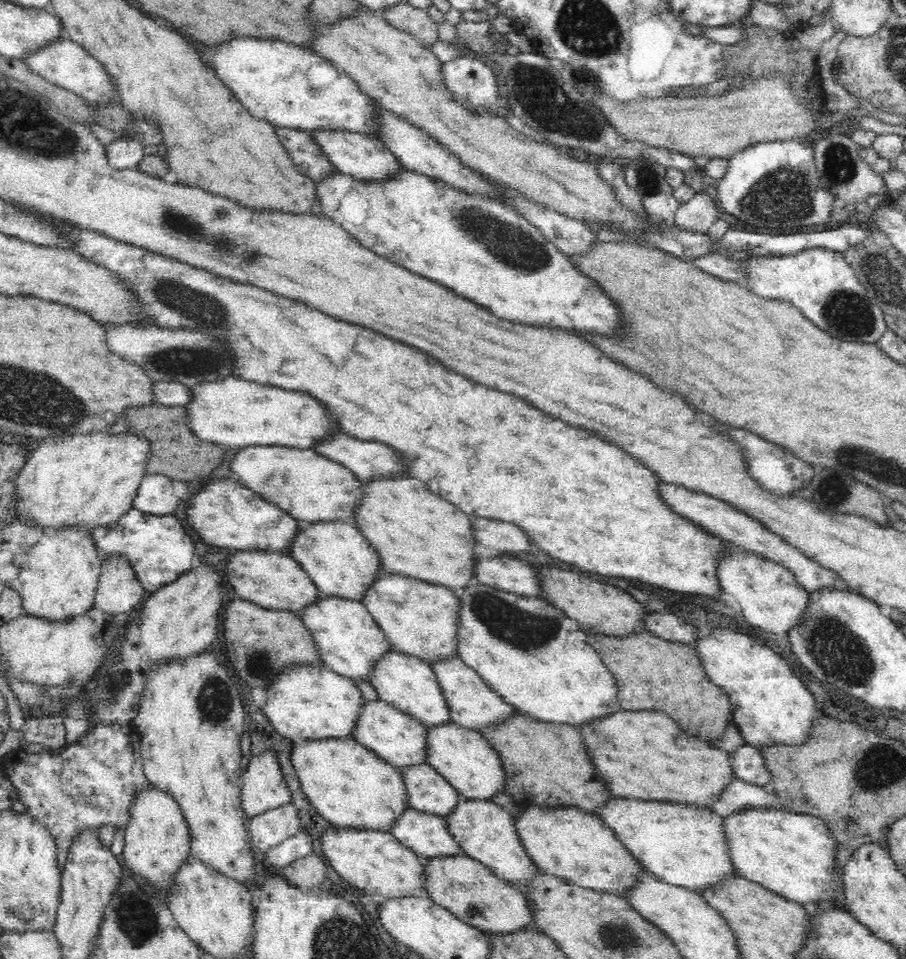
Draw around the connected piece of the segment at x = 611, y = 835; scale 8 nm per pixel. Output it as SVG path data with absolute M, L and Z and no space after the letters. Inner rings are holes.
M528 807L515 816L522 843L546 874L562 876L568 884L615 895L630 894L647 870L604 820L578 807Z

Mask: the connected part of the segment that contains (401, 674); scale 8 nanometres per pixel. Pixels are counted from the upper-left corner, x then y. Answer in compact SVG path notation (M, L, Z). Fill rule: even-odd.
M396 650L384 656L374 668L370 684L378 692L378 698L390 706L405 712L416 720L420 719L427 727L441 727L452 722L450 707L445 692L438 681L432 664L425 660Z

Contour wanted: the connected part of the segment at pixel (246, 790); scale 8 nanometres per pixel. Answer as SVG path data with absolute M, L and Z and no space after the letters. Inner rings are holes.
M262 750L262 752L254 751L250 758L245 760L244 773L241 775L242 790L241 804L246 817L252 818L278 808L280 806L292 803L292 792L284 780L282 774L282 766L278 760L278 754L274 750Z

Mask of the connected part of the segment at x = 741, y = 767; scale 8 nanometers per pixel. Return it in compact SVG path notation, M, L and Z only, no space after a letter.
M744 744L736 752L734 758L734 773L736 778L756 786L770 787L772 783L772 771L766 767L766 757L762 749Z

